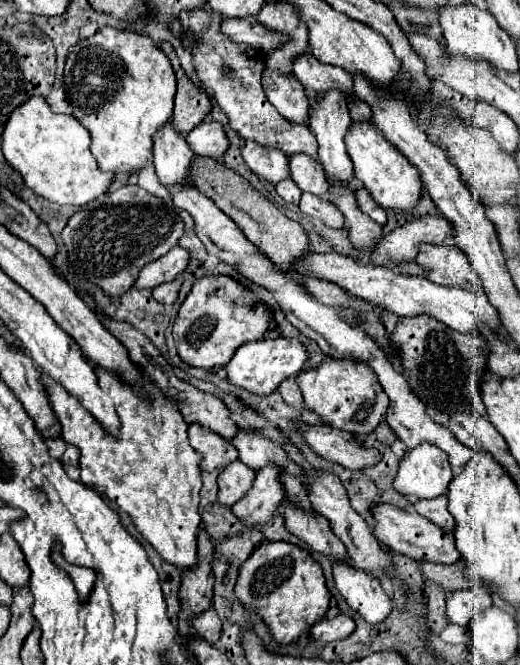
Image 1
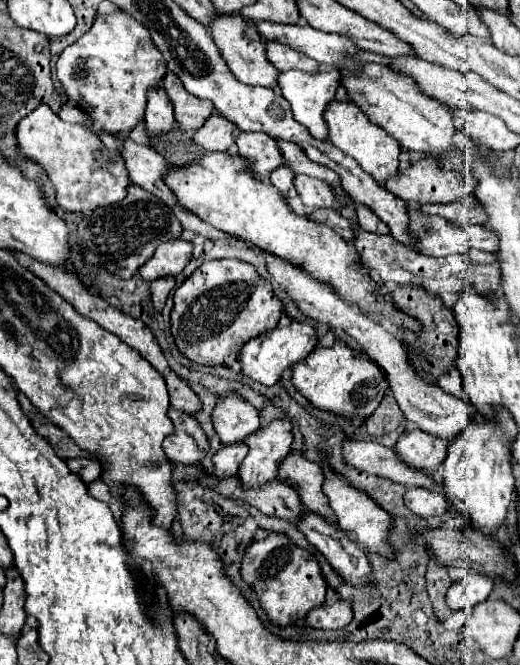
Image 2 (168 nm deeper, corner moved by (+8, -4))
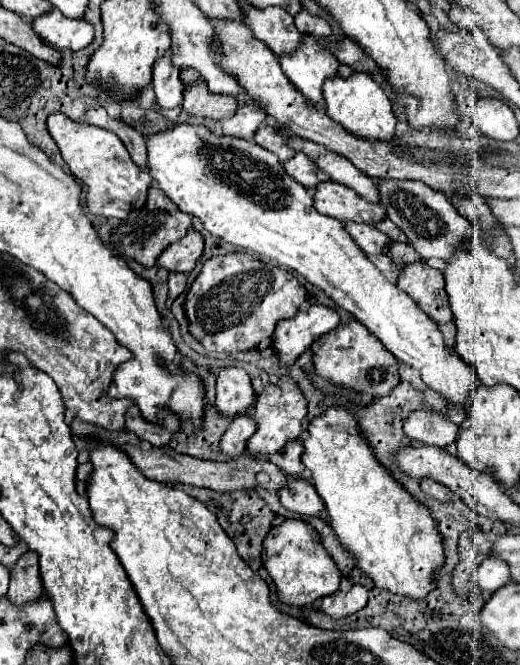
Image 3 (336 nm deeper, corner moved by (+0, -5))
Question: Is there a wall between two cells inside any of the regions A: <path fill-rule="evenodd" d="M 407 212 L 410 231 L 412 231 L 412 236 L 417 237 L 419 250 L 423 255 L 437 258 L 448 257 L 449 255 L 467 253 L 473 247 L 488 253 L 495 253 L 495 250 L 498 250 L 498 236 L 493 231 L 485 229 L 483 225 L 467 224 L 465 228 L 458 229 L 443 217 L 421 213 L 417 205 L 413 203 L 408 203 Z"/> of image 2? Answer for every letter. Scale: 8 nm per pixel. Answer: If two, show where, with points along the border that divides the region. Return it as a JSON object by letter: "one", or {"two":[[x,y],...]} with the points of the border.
{"A":"one"}

